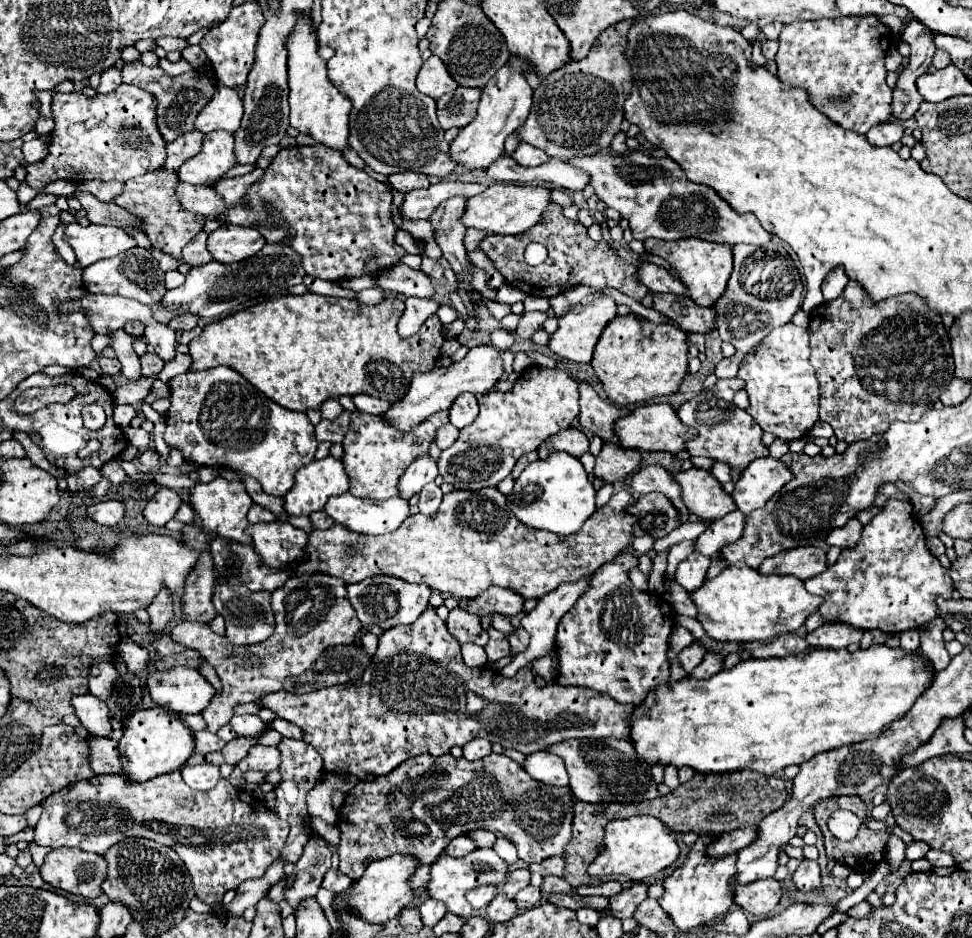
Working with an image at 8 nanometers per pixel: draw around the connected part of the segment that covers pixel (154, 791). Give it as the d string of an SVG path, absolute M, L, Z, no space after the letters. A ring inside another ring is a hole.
M178 771L166 773L164 777L156 777L144 783L128 781L122 775L100 775L86 781L76 781L72 783L72 787L64 787L62 791L48 797L42 803L42 809L42 817L34 827L36 845L46 845L52 849L78 847L82 851L94 851L100 855L104 855L112 845L120 843L124 837L146 837L156 843L170 845L186 863L196 887L196 897L208 903L210 907L214 903L220 903L222 895L228 889L236 889L242 881L260 879L272 865L272 861L280 857L280 851L290 831L288 821L282 821L276 811L266 809L260 799L256 799L252 793L236 789L234 785L230 785L230 781L220 779L212 791L202 793L192 791ZM74 809L78 809L78 825L74 823L72 829L66 825L66 815Z

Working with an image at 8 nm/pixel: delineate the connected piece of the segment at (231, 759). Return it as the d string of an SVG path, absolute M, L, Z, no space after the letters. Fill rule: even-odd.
M236 737L232 739L230 743L226 743L226 747L222 751L216 751L216 753L206 753L206 755L200 755L200 753L194 753L184 767L188 765L196 765L196 763L212 763L212 765L222 765L222 763L228 763L228 765L236 765L240 759L246 757L248 749L256 745L256 739L252 737Z

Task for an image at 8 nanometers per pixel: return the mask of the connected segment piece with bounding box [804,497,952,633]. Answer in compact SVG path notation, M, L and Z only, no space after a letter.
M890 497L880 509L880 515L874 515L872 521L864 525L862 537L856 547L844 549L832 567L804 581L804 587L806 591L828 591L822 595L824 603L818 609L826 621L850 623L858 629L880 629L884 633L902 633L906 629L924 627L936 617L936 597L952 597L952 579L948 569L944 569L940 561L928 551L922 525L914 517L912 505L896 497Z

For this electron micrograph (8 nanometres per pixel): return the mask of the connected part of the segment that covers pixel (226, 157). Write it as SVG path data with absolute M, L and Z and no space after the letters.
M216 131L216 133L204 135L202 151L196 157L188 159L178 169L178 177L184 183L202 185L208 181L216 181L220 175L224 175L234 165L236 165L236 159L234 159L232 133Z

